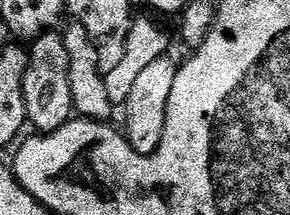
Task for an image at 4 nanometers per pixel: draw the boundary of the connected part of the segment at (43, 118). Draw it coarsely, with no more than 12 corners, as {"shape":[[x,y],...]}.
{"shape":[[57,31],[28,48],[26,119],[54,132],[75,115]]}

